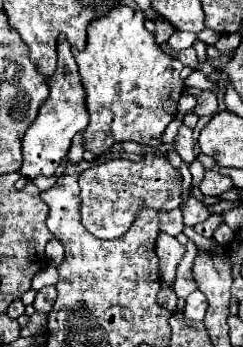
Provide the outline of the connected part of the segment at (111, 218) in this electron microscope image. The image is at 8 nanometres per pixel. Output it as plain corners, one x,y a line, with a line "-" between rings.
145,154
141,162
129,160
109,160
85,170
79,178
81,186
81,216
85,228
97,238
121,238
125,230
129,230
135,214
141,208
155,210
173,210
179,208
181,192
183,192
183,176
171,162
163,156

